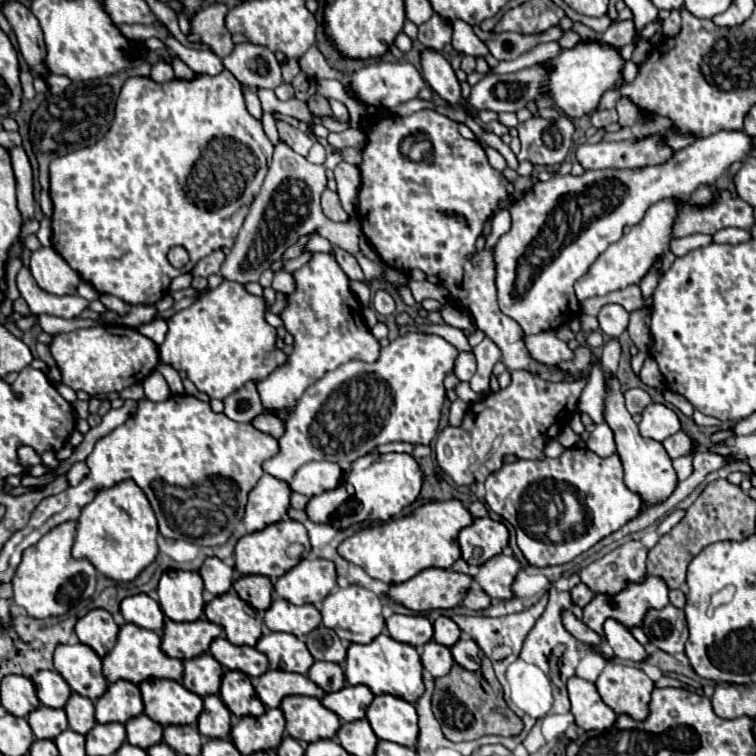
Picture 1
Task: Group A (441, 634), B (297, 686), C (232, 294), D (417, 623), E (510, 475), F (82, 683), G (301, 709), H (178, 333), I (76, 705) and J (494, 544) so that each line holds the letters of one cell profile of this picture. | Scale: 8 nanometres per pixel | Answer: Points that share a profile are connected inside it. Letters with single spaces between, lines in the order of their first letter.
A
B
C H
D
E
F
G
I
J

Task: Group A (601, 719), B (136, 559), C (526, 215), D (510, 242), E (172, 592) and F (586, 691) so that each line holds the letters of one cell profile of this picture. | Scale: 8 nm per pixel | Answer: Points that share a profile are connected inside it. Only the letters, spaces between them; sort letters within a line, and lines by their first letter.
A F
B
C D
E

